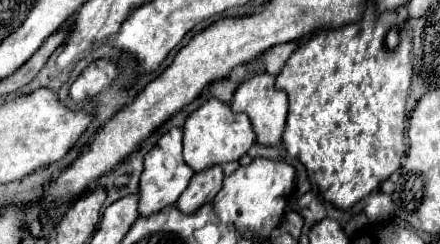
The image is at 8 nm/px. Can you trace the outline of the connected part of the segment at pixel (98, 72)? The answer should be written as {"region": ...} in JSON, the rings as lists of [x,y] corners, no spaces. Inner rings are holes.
{"region":[[[96,61],[84,69],[84,73],[72,83],[70,97],[74,103],[82,103],[88,97],[98,95],[102,89],[110,85],[110,81],[118,75],[118,67],[114,61]]]}

